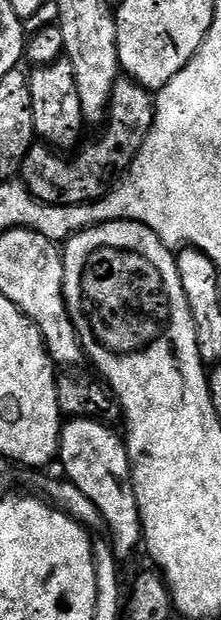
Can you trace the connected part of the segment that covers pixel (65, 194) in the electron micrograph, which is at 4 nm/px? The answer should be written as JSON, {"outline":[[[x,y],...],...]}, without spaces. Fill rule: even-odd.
{"outline":[[[132,80],[117,81],[111,92],[107,125],[104,127],[106,130],[98,136],[97,142],[89,142],[85,147],[82,145],[76,151],[77,158],[62,156],[44,144],[30,146],[27,156],[21,161],[20,181],[34,197],[49,206],[78,206],[84,202],[98,202],[109,193],[115,179],[124,175],[137,157],[145,137],[149,135],[149,129],[153,127],[154,109],[155,98],[150,91]]]}

